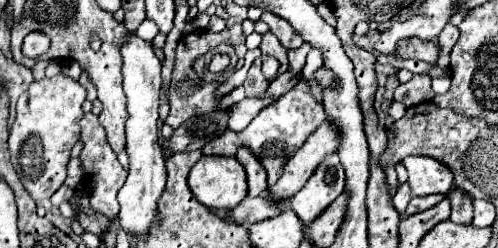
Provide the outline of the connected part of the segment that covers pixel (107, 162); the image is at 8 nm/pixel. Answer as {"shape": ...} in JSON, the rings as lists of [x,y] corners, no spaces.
{"shape":[[[85,114],[81,120],[81,140],[83,140],[83,150],[81,150],[81,160],[83,160],[83,170],[87,176],[89,184],[93,184],[93,192],[91,192],[91,208],[107,218],[111,218],[113,222],[117,222],[117,214],[119,214],[119,204],[117,204],[117,192],[123,184],[123,180],[127,178],[127,170],[119,164],[115,152],[111,150],[111,146],[107,144],[105,138],[105,130],[99,124],[95,114]]]}

